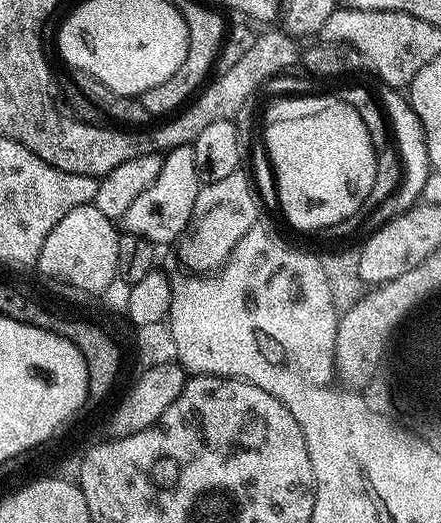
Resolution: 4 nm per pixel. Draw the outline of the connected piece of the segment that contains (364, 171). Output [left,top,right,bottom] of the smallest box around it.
[262,96,375,231]

